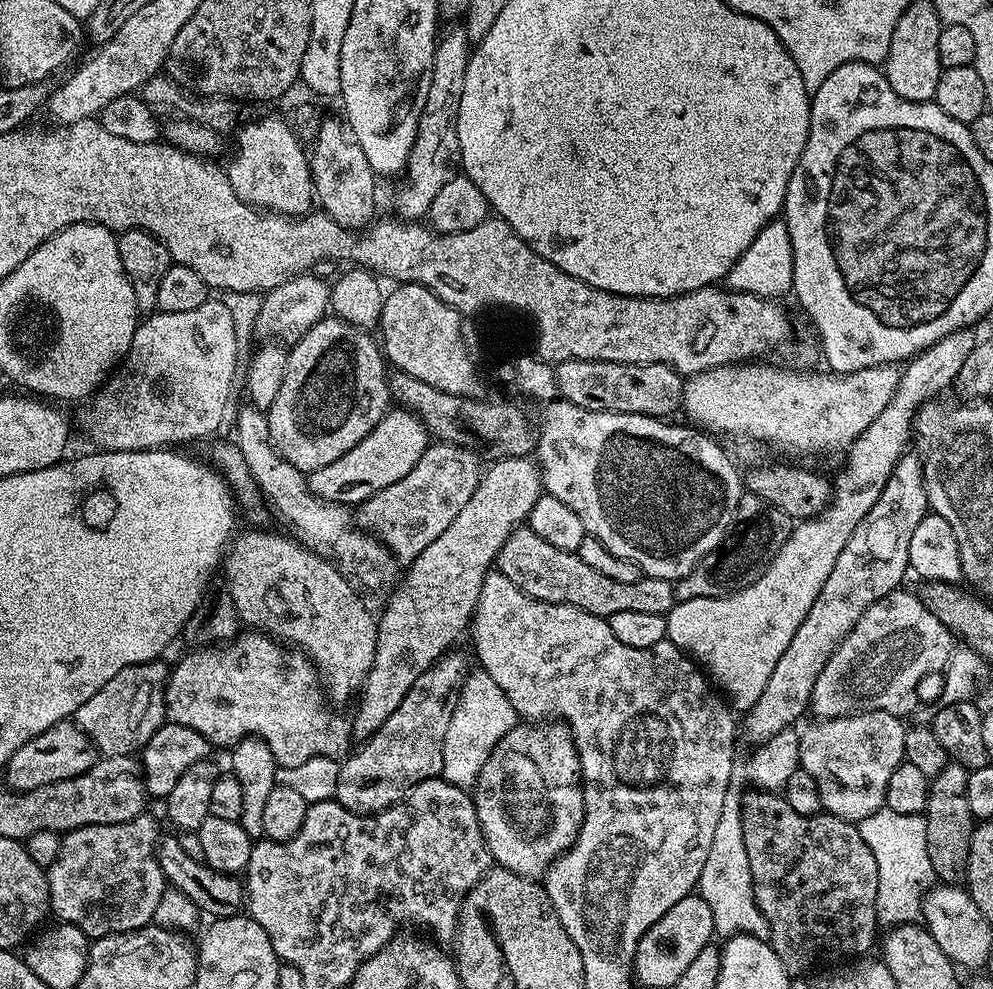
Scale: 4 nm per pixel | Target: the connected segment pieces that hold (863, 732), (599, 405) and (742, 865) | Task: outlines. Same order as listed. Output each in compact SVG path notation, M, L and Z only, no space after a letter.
M860 710L850 716L817 719L812 723L816 724L799 733L800 767L818 782L823 811L843 820L859 822L885 807L890 774L905 763L905 721L889 712Z
M562 360L555 365L556 390L563 399L574 402L586 410L599 412L625 412L668 418L672 411L681 407L684 398L685 377L668 364L619 364L605 360Z
M724 838L717 839L708 866L702 870L698 894L710 906L714 929L721 937L753 936L770 941L770 926L754 902L754 890L750 878L750 858L746 858L743 839L735 838L727 844Z

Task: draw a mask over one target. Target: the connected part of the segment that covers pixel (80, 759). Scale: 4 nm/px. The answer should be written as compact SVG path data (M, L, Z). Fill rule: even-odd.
M75 722L55 724L50 726L50 730L30 738L26 746L19 748L8 759L6 783L13 792L38 790L38 786L50 786L54 782L62 782L90 770L90 766L94 766L97 759L98 753L92 740Z

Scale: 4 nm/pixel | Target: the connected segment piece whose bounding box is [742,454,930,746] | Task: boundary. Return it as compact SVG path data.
M905 454L901 456L896 464L896 469L890 474L882 494L878 494L878 502L866 514L866 518L856 527L854 534L850 534L850 542L846 542L842 554L838 554L838 562L834 562L834 570L830 570L830 578L826 578L826 583L822 585L822 591L818 593L818 598L814 598L814 606L802 618L802 626L798 626L798 634L790 638L790 646L786 646L782 658L778 658L778 666L774 666L774 674L770 674L770 682L766 682L766 690L762 690L758 702L749 708L742 720L742 736L752 743L752 746L759 746L765 740L774 738L779 732L787 731L793 727L792 723L799 718L803 712L807 713L810 708L814 682L826 666L833 650L839 646L854 630L858 618L878 602L878 598L886 598L886 594L897 591L904 580L904 575L909 575L908 551L910 550L910 537L914 534L918 522L929 515L928 495L924 485L924 462L919 455L911 456Z

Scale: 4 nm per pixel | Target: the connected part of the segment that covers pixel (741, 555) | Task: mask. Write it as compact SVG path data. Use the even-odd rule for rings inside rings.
M751 494L741 495L734 523L724 542L706 554L682 579L675 581L677 601L731 596L750 586L770 566L790 535L790 520L780 509Z

